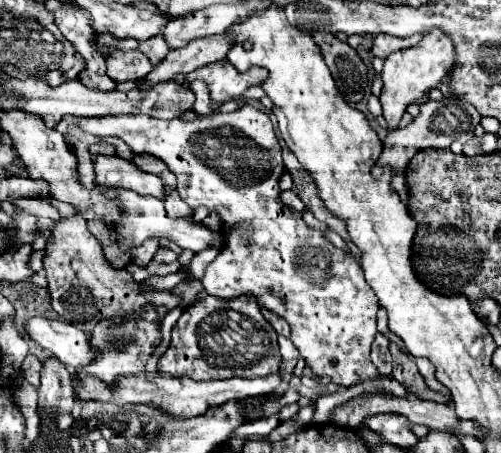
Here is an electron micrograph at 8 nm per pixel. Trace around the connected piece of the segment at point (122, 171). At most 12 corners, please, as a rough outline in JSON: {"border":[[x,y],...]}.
{"border":[[93,155],[95,183],[163,199],[163,181],[119,155]]}

